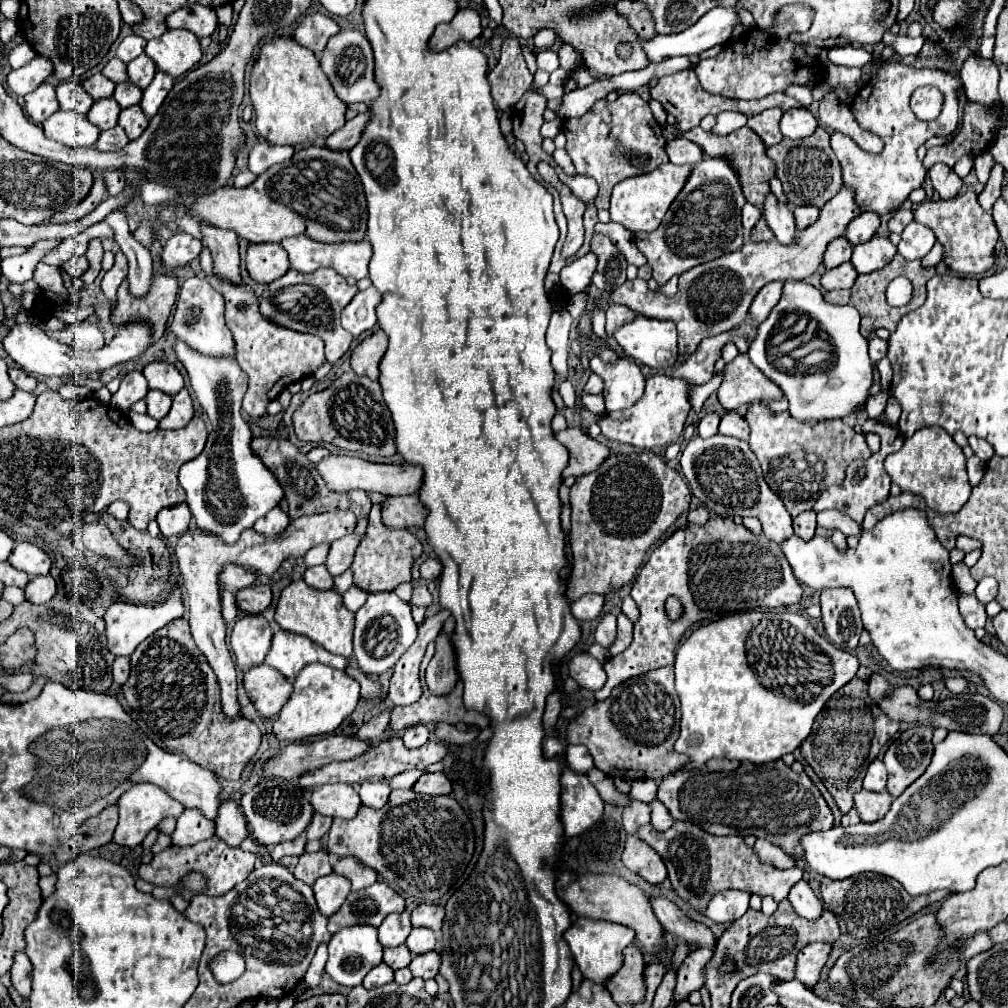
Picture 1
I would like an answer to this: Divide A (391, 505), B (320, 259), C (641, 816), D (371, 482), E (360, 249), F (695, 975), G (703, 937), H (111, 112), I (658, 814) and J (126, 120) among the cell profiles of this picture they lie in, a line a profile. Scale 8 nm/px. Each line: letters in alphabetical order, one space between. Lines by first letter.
A
B E
C
D
F
G
H
I
J

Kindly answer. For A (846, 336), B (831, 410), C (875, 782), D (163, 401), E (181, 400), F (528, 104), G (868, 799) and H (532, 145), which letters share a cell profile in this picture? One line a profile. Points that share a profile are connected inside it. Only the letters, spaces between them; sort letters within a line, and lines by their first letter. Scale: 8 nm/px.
A B
C
D
E
F H
G

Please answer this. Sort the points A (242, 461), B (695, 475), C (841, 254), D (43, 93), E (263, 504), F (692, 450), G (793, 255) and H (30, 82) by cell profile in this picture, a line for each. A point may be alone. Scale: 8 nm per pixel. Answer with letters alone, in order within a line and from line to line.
A E
B F
C
D
G
H

